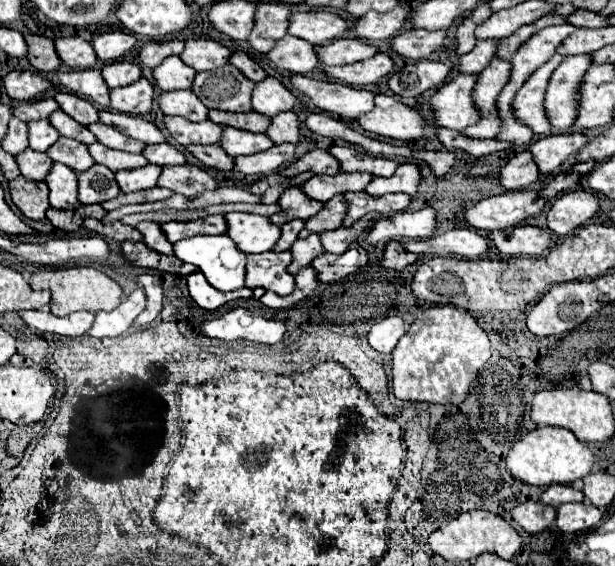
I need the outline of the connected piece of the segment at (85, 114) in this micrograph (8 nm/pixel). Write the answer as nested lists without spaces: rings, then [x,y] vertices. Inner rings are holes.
[[[55,93],[53,99],[57,101],[59,109],[69,113],[77,123],[89,125],[89,123],[97,121],[97,109],[89,101],[77,97],[77,95],[71,95],[71,93]]]

